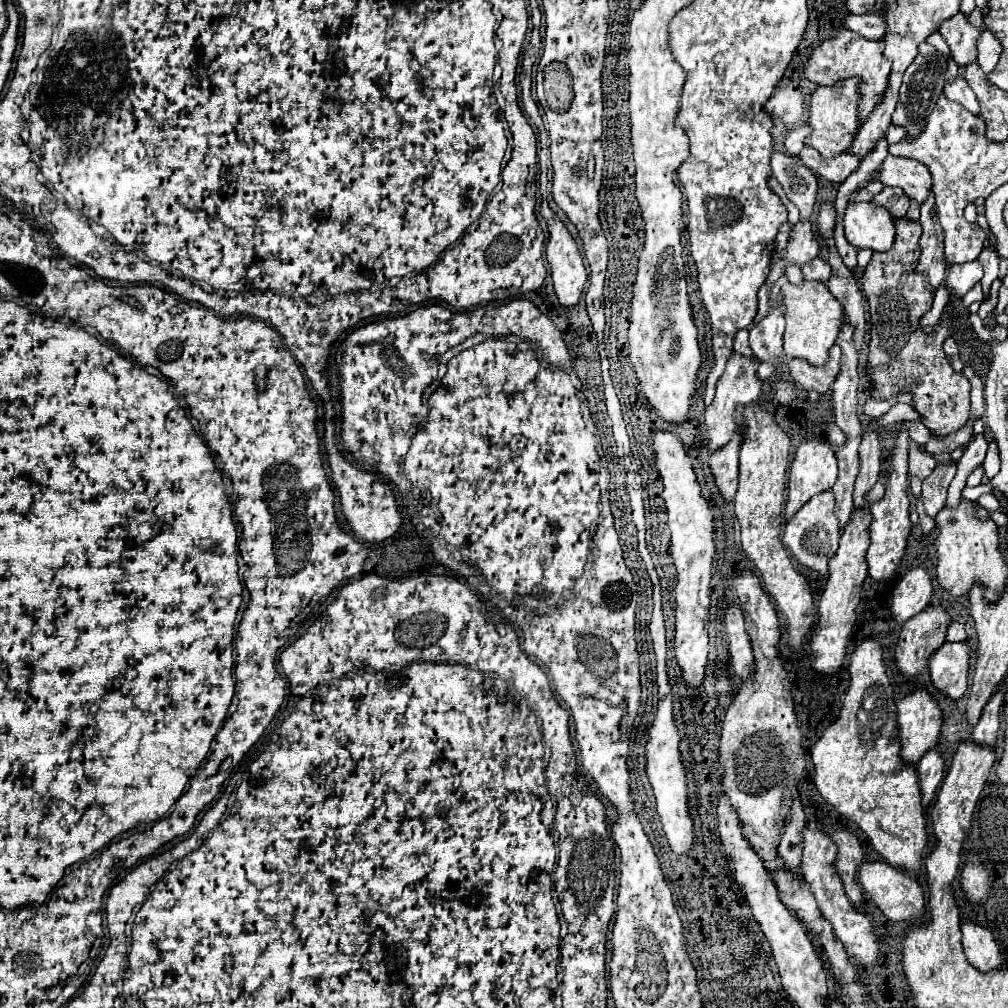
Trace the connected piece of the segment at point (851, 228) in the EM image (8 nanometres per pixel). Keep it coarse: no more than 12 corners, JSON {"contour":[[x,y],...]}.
{"contour":[[874,201],[850,203],[844,231],[856,249],[888,251],[894,217]]}

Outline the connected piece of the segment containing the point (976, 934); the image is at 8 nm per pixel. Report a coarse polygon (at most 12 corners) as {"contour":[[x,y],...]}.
{"contour":[[962,923],[968,961],[982,973],[1004,963],[994,935]]}

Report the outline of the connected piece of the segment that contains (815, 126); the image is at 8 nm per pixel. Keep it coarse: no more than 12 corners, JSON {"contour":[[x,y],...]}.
{"contour":[[858,77],[818,87],[806,145],[832,159],[860,129]]}

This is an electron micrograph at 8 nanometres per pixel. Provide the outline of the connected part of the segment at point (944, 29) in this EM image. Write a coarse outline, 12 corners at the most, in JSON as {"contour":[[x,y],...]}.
{"contour":[[964,13],[944,21],[944,35],[958,67],[976,59],[978,29]]}

